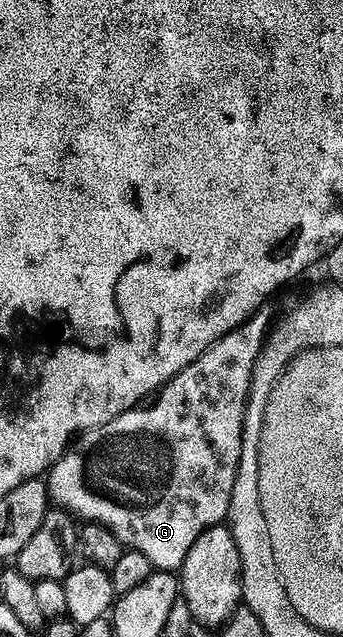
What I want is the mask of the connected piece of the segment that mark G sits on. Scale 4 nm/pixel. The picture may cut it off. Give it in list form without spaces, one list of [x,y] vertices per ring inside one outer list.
[[[261,312],[253,314],[242,326],[236,326],[234,330],[224,334],[222,338],[216,338],[194,362],[187,364],[187,368],[183,368],[161,387],[156,395],[156,398],[158,398],[154,406],[145,404],[140,408],[125,410],[107,424],[97,426],[93,430],[84,431],[72,443],[71,448],[62,454],[60,460],[54,466],[50,466],[47,471],[47,485],[52,505],[69,511],[70,514],[85,522],[98,522],[100,526],[107,527],[119,539],[122,547],[135,552],[143,552],[143,556],[147,556],[147,560],[151,560],[151,564],[157,570],[180,571],[187,552],[191,552],[191,544],[195,544],[195,540],[199,540],[199,536],[204,530],[212,526],[222,525],[229,517],[231,484],[235,484],[235,472],[239,468],[245,397],[249,395],[251,368],[255,362],[255,356],[260,352],[261,345],[265,342],[267,336],[267,325],[265,326],[263,315],[264,313]]]

